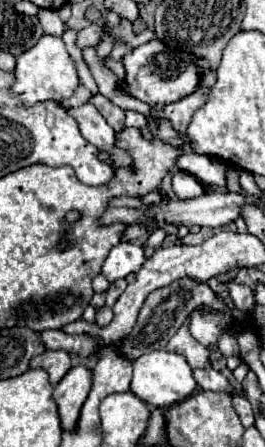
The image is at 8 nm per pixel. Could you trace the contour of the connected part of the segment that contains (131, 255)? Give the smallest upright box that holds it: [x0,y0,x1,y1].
[101,242,145,282]

